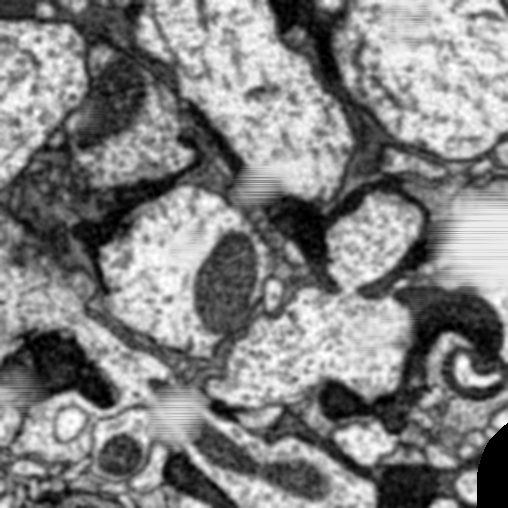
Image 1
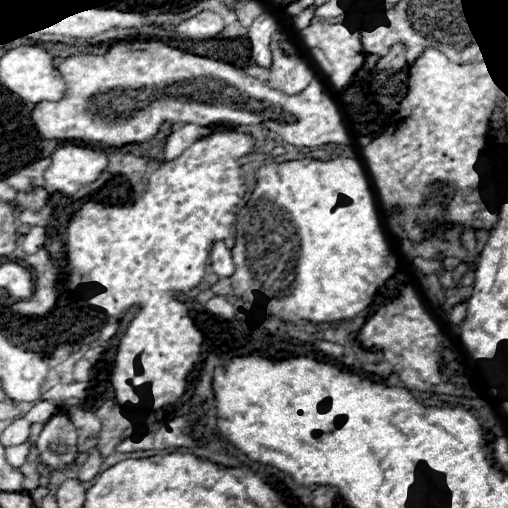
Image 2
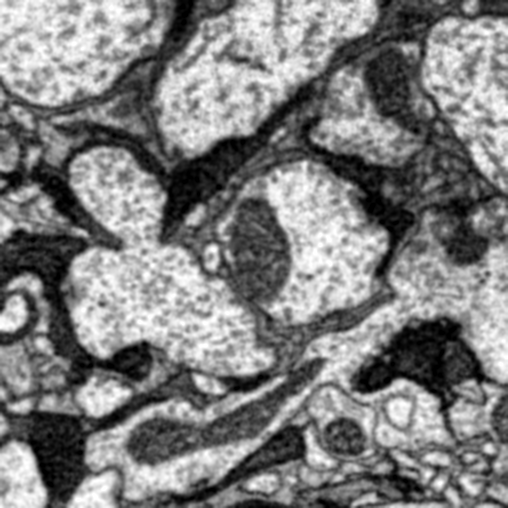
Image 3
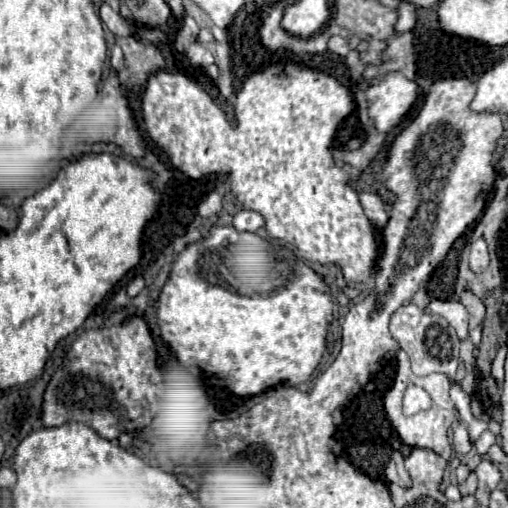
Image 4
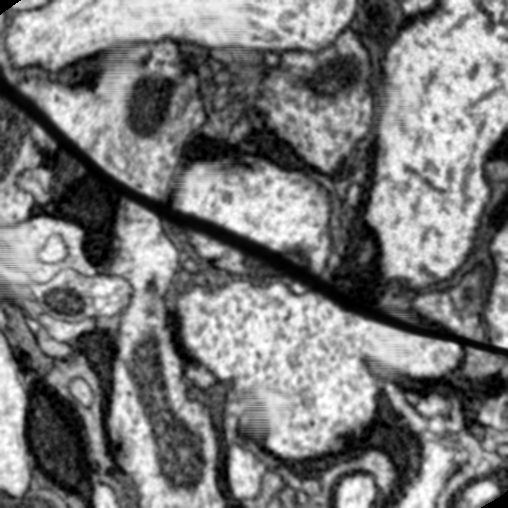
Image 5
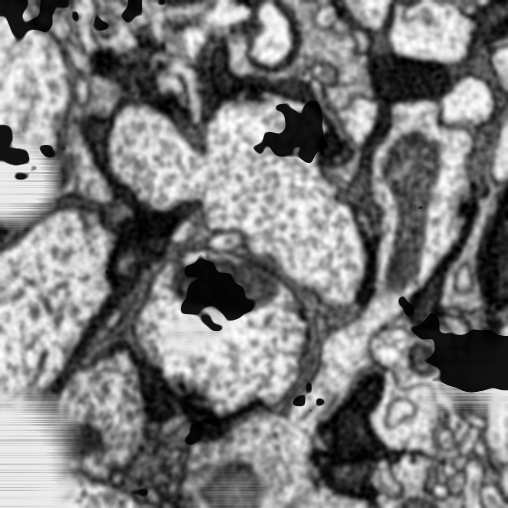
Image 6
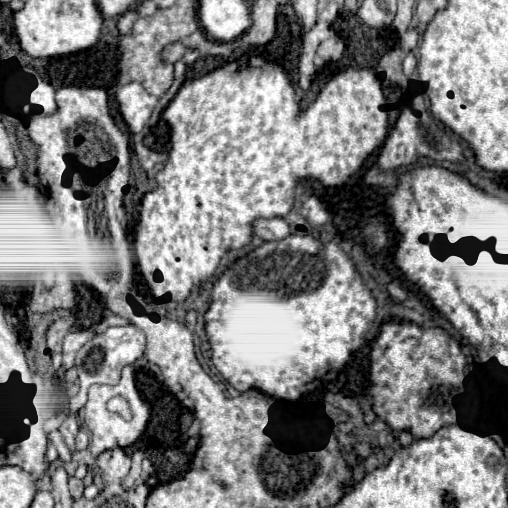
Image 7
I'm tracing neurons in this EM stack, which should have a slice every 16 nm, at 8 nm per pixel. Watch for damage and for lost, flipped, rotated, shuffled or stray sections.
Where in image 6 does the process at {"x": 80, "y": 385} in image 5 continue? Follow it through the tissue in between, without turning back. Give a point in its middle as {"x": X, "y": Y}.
{"x": 464, "y": 277}

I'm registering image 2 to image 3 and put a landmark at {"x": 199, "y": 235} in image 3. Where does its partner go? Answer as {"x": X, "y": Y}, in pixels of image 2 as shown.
{"x": 217, "y": 287}

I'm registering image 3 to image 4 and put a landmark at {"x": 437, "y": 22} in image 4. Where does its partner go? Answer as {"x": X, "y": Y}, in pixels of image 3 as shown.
{"x": 24, "y": 436}

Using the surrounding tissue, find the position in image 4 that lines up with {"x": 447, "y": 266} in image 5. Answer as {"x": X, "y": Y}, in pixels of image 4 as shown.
{"x": 100, "y": 165}

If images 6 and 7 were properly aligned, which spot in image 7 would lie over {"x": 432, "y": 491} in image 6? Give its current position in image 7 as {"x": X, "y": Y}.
{"x": 96, "y": 490}

